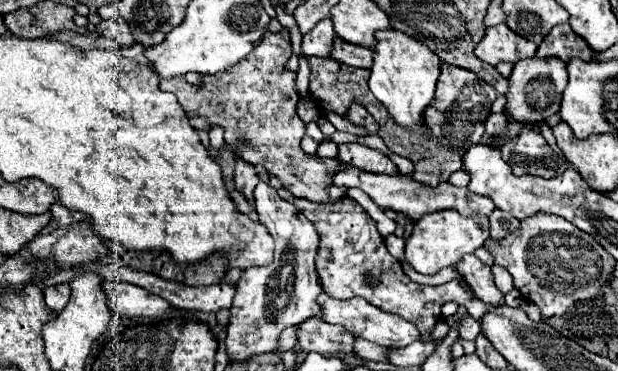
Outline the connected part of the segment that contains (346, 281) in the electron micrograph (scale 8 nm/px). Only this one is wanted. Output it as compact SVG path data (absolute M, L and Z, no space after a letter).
M281 188L279 196L287 202L291 202L301 214L305 214L311 224L315 226L319 234L319 250L317 250L317 272L323 282L323 290L339 300L349 300L355 296L365 298L369 304L377 306L383 312L399 314L405 320L413 322L417 330L421 332L423 342L431 342L431 330L441 320L441 306L445 302L457 302L459 306L465 306L469 312L473 312L473 318L479 320L487 312L493 312L495 306L487 304L479 298L475 298L471 292L467 292L459 280L445 282L441 286L423 286L413 282L401 268L401 262L395 260L387 248L385 240L375 228L375 222L371 216L351 198L339 200L337 204L313 204L309 200L297 200L289 190Z

